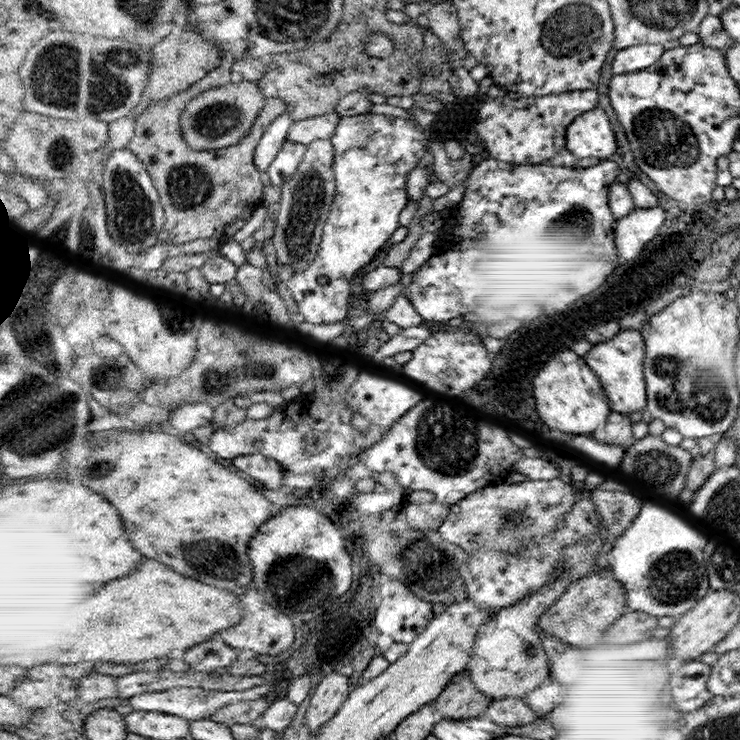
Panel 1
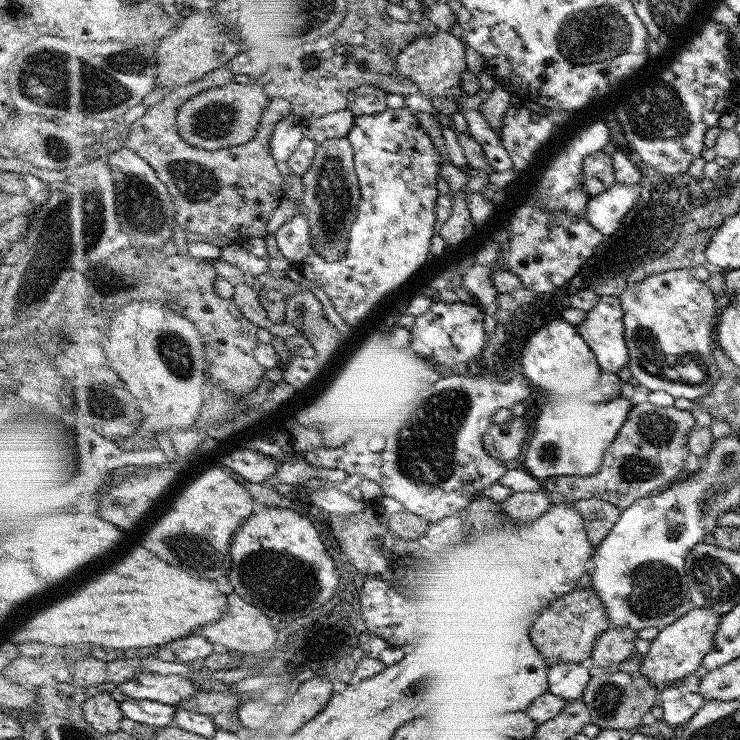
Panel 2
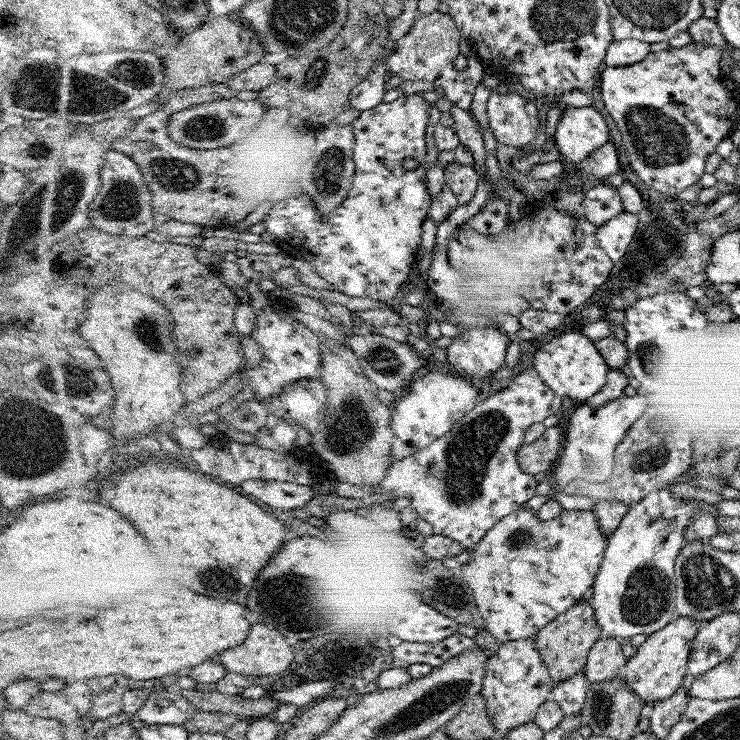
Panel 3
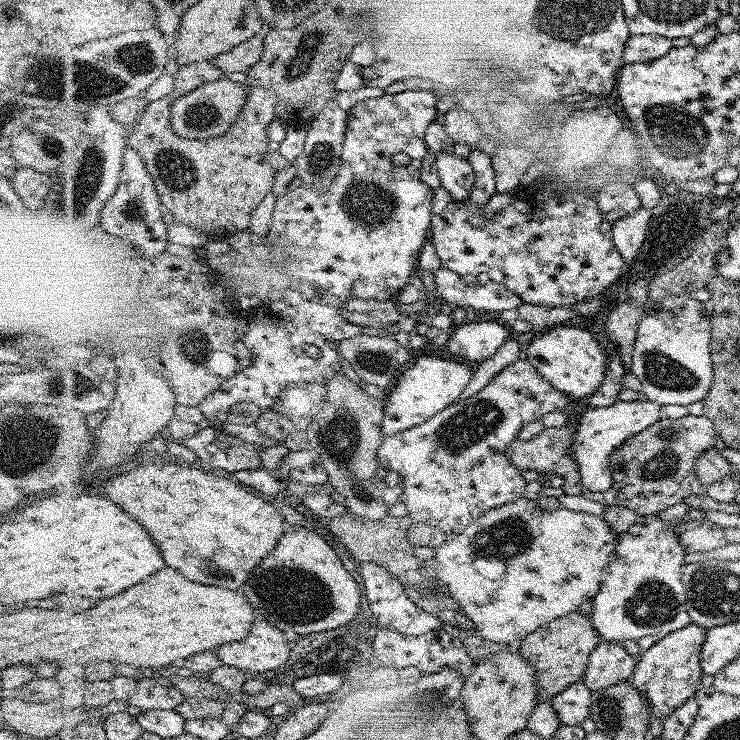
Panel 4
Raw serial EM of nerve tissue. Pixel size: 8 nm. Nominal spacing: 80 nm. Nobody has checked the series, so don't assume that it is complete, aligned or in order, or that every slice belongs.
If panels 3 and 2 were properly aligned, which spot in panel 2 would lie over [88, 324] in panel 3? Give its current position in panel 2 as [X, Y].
[119, 347]

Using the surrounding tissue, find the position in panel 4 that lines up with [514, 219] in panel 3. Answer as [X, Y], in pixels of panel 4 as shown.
[516, 216]

